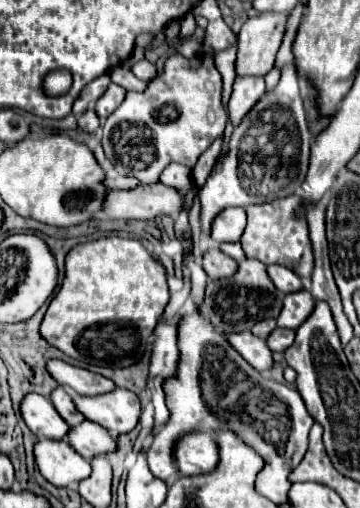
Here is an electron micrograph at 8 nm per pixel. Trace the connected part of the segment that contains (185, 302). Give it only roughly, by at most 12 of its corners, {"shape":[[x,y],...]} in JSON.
{"shape":[[183,275],[184,287],[170,296],[160,319],[192,312],[191,278]]}

